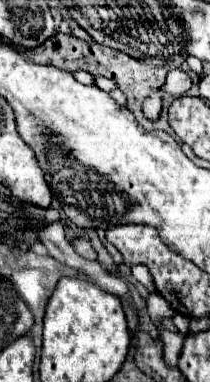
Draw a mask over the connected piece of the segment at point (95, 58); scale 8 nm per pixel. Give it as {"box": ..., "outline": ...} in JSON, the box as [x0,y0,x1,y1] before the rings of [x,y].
{"box":[20,33,180,141],"outline":[[[56,33],[54,37],[50,37],[44,45],[36,47],[36,49],[20,49],[20,53],[28,59],[32,59],[34,63],[42,63],[42,65],[54,65],[54,67],[60,67],[64,71],[78,71],[78,69],[84,69],[92,75],[102,75],[110,81],[114,81],[122,93],[126,95],[128,103],[126,107],[134,113],[136,121],[144,127],[144,129],[162,129],[166,133],[170,133],[176,141],[180,141],[176,137],[176,133],[172,131],[172,127],[168,125],[168,107],[172,103],[172,95],[164,95],[162,99],[162,115],[156,123],[150,123],[144,115],[142,115],[142,101],[150,95],[150,93],[156,93],[156,91],[162,91],[164,87],[164,81],[166,81],[166,73],[168,73],[168,67],[150,67],[148,63],[142,63],[140,59],[132,59],[130,55],[122,53],[122,51],[114,51],[110,47],[104,47],[104,45],[98,45],[98,43],[86,43],[82,39],[76,39],[74,35],[64,35],[64,33]]]}

